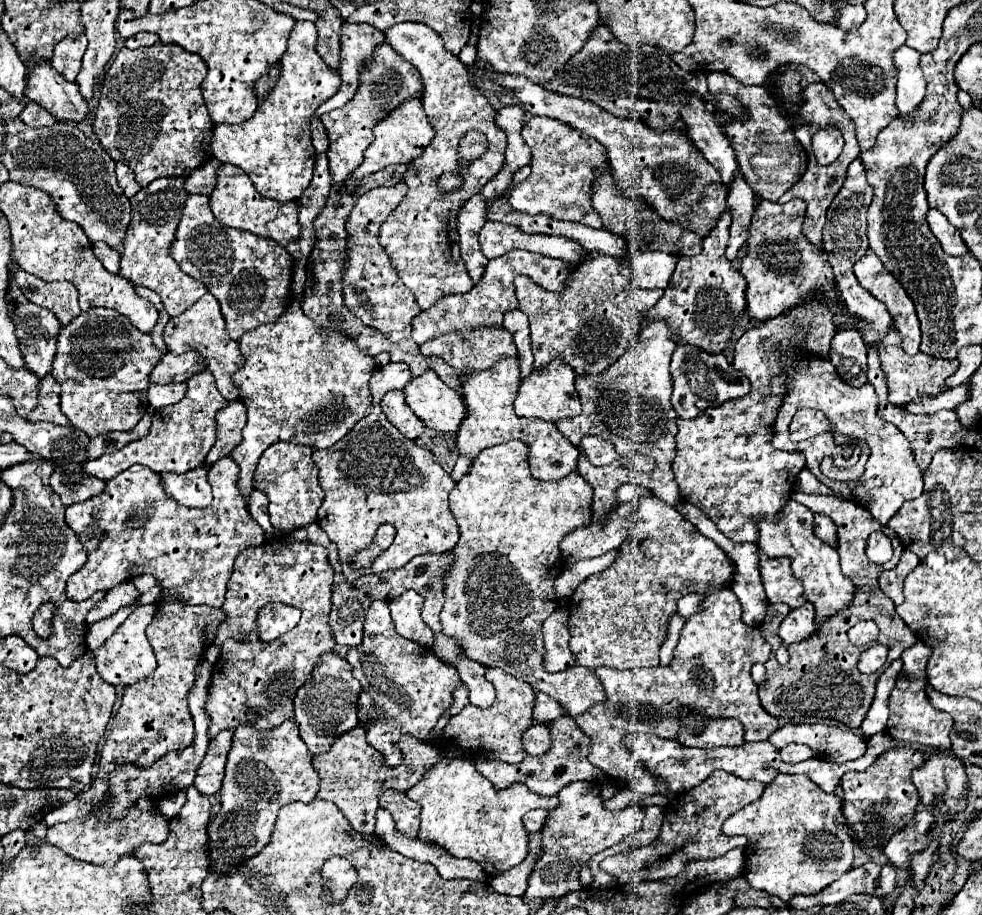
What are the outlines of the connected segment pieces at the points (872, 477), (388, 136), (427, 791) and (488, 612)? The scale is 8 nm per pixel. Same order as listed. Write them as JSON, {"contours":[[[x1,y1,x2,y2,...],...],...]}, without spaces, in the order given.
{"contours":[[[791,351,785,353,785,363,789,365,789,379,787,379,787,397,783,399,783,405,779,409,779,417,775,421,775,435,773,435,773,445,775,449,785,449,793,451,799,449,799,443,793,443,789,439,789,423,793,415,799,409,821,409,829,421,831,427,837,433,845,433,853,439,861,439,869,445,871,457,866,463,865,471,857,481,833,481,827,479,819,465,823,459,823,453,827,451,827,435,811,437,809,441,803,441,803,453,807,457,805,467,811,469,837,497,841,499,853,499,861,507,865,507,879,523,887,523,891,517,895,517,905,501,917,499,923,493,923,469,915,465,915,457,911,451,909,441,905,435,893,425,883,421,877,411,879,411,879,401,875,395,873,385,863,385,859,389,847,385,837,373,835,367,829,363,829,359,799,359]],[[407,99,399,109,387,115,387,119,379,121,379,125,373,129,375,141,367,147,363,163,355,169,353,177,367,177,387,165,397,165,397,163,411,163,415,157,423,153,423,149,433,141,435,129,427,121,427,115,417,99]],[[447,757,425,771,421,782,407,791,407,797,423,803,421,841,437,843,455,857,477,861,489,877,509,871,527,857,529,833,523,827,523,815,531,809,551,811,559,805,559,797,535,795,523,783,495,789,487,777,477,773,473,761]],[[507,441,485,449,449,493,449,509,461,523,461,539,453,549,455,565,445,575,445,607,441,613,443,633,459,637,469,659,479,661,485,667,499,667,515,679,529,683,535,691,547,693,559,701,571,717,583,715,589,707,603,703,607,699,605,689,593,669,587,667,571,667,559,673,543,669,543,621,557,609,553,583,565,567,561,563,559,543,567,533,591,523,591,499,593,489,577,471,557,483,533,479,527,465,527,445,521,441]]]}

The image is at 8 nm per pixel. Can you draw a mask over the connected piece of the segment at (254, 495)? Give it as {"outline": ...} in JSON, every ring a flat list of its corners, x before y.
{"outline":[[253,489,251,491,251,499,249,499,249,513,251,513,251,517,265,529,265,531,269,531,269,533,279,533,273,525,271,525,271,521,269,521,269,513,267,513,267,501,265,501,265,495,261,493,261,491,257,491,257,489]]}

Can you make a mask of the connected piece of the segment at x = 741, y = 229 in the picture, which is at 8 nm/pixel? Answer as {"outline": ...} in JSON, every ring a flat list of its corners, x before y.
{"outline":[[739,169,733,175,733,187,731,187,729,199,733,199,733,201,729,201,733,223,731,223,731,237,729,237,729,245,727,245,727,257,731,261,735,261,737,251,749,237,751,217,753,217,753,209,755,209,755,193,749,189,749,185,743,179]]}

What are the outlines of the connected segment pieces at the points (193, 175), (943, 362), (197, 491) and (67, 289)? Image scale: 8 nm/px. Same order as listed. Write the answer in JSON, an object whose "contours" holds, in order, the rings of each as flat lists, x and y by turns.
{"contours":[[[209,159,205,165,197,167,195,171,189,173,189,177,185,179,185,191,187,193,199,193,199,195,209,195,215,187,215,177,217,177,217,169,219,169,219,161]],[[893,327,893,331,883,339,883,345,879,345,879,355,883,361,883,371,887,375,887,385,889,385,889,401,905,407,907,403,921,399,921,397,937,397,939,393,943,393,945,381,957,371,959,361,957,359,935,359,929,357,925,353,917,353,917,355,907,355,901,347,901,337,899,331]],[[199,465,183,475,165,473,161,475,165,491,187,507,207,507,213,501,211,485,207,483,207,465]],[[13,261,7,265,7,269,9,269,9,279,13,279,21,287,23,295,31,303,55,313,55,317,61,321,61,325,69,325,81,313,81,307,77,303,77,289,71,283,41,281,39,277,23,271]]]}

